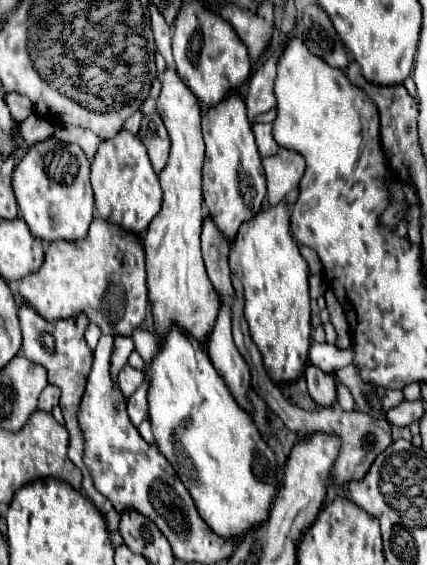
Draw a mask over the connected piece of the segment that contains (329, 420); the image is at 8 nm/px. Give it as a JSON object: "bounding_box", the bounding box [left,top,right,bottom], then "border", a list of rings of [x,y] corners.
{"bounding_box":[232,279,392,483],"border":[[[234,279],[234,287],[236,287],[236,303],[232,307],[232,315],[234,315],[234,341],[236,341],[236,347],[240,347],[244,359],[248,359],[248,365],[250,365],[250,371],[252,371],[252,387],[258,391],[258,395],[262,395],[270,407],[270,411],[274,411],[288,429],[296,431],[300,437],[308,435],[308,433],[314,433],[314,431],[326,431],[326,433],[338,433],[342,437],[342,451],[340,451],[340,457],[336,459],[336,465],[334,465],[334,471],[332,471],[332,481],[334,483],[348,483],[348,481],[354,481],[354,479],[362,479],[362,475],[366,475],[366,471],[370,469],[370,465],[374,463],[374,459],[392,443],[392,425],[386,417],[382,419],[374,419],[358,409],[352,409],[352,411],[344,411],[342,407],[334,405],[334,407],[328,407],[328,409],[322,409],[320,413],[306,413],[302,409],[298,409],[296,405],[290,405],[282,393],[278,391],[278,385],[270,379],[270,375],[266,373],[264,369],[264,363],[262,363],[262,355],[258,351],[258,347],[254,345],[254,341],[250,339],[250,331],[248,331],[248,323],[244,319],[244,313],[242,313],[242,285],[238,283],[238,279]]]}

